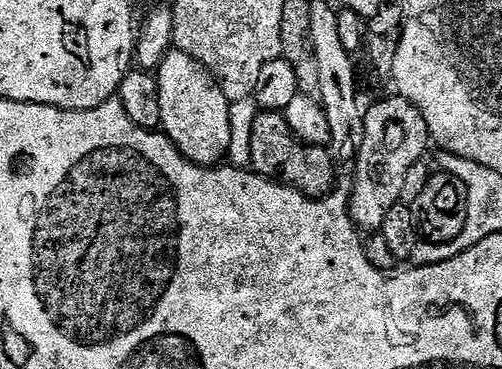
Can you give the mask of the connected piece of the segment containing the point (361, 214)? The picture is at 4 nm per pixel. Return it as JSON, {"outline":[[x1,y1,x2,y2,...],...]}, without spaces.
{"outline":[[400,97,392,98,379,100,370,111,368,108,364,112,365,130,360,136,359,146,355,152,357,176,353,179,353,187,351,186,349,215,354,224,365,233,380,232,381,226,387,219,387,213,401,202,403,181,407,181,407,173,411,173,411,169,419,160,426,158,427,152,425,150,431,147,429,126,423,113,419,113,419,109,411,101]]}

